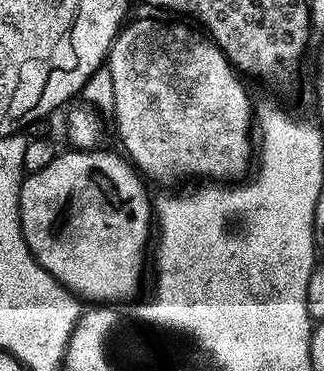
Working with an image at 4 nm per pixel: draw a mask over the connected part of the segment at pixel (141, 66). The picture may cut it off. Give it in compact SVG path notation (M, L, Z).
M138 18L135 22L127 21L115 36L114 43L110 46L108 65L112 72L115 97L112 120L114 120L115 128L118 129L118 138L122 141L123 148L121 147L121 149L124 151L125 157L143 175L148 174L152 178L186 178L191 174L194 178L202 177L202 180L238 180L252 166L252 123L256 118L256 110L252 102L250 106L250 98L246 95L245 88L242 87L241 80L243 81L243 79L240 77L239 71L231 66L226 58L226 53L215 44L213 38L207 36L201 29L190 26L181 26L178 22L157 22L154 18Z

